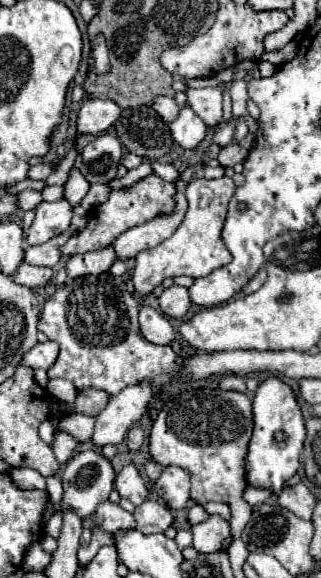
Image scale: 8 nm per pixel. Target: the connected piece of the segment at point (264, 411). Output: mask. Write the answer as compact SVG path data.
M270 375L260 383L254 393L254 433L246 455L246 479L250 485L262 485L274 493L282 491L282 485L298 471L300 453L304 447L304 415L296 401L296 395L288 383Z

